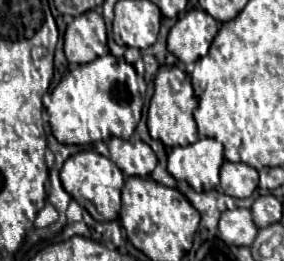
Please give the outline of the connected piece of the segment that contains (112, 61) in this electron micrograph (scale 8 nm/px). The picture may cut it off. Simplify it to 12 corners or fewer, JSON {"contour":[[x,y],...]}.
{"contour":[[134,66],[71,69],[47,107],[55,139],[129,139],[143,111]]}

